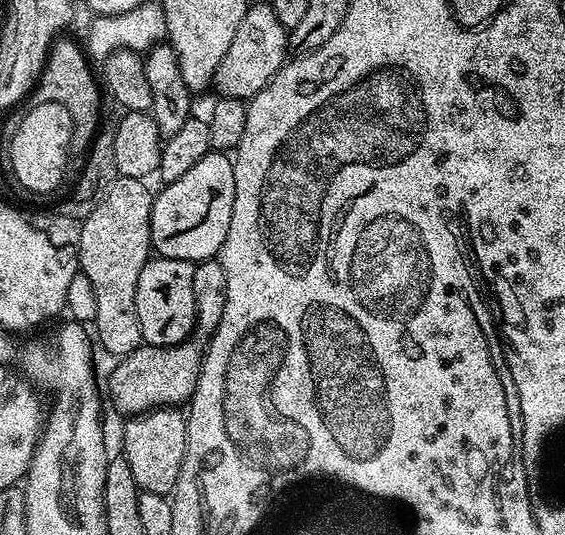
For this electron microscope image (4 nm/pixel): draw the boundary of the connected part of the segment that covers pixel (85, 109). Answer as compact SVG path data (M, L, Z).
M56 38L46 54L38 82L29 95L32 104L56 103L57 105L65 105L65 109L69 109L69 117L73 117L71 149L75 153L78 151L83 153L90 148L91 141L101 126L101 118L99 119L99 91L101 95L101 87L96 76L95 79L91 76L90 65L92 66L86 50L74 38Z

